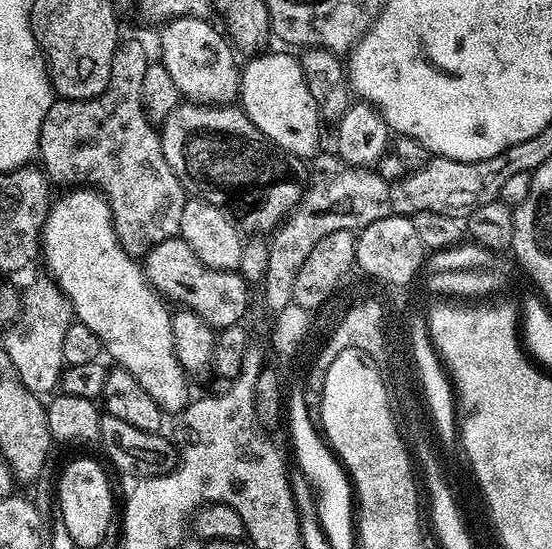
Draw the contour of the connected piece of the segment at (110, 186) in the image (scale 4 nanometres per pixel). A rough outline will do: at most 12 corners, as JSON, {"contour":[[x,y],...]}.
{"contour":[[142,40],[93,99],[57,98],[38,152],[93,185],[133,257],[179,236],[184,184],[144,111]]}

